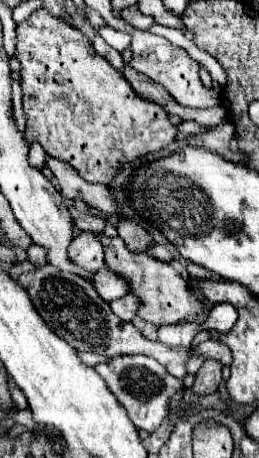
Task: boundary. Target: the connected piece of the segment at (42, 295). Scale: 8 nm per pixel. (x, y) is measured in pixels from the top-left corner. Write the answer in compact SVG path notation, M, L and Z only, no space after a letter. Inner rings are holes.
M48 265L44 269L28 271L20 275L16 281L22 289L26 289L26 293L32 299L32 305L36 307L38 315L46 321L46 325L54 329L54 333L66 343L70 343L76 351L92 351L108 359L118 357L118 355L142 353L162 363L168 369L168 373L172 373L180 381L184 379L186 375L184 365L188 361L188 349L186 347L166 347L158 341L148 341L132 323L124 323L118 317L114 317L114 313L110 313L108 303L98 297L96 289L92 287L88 279Z

